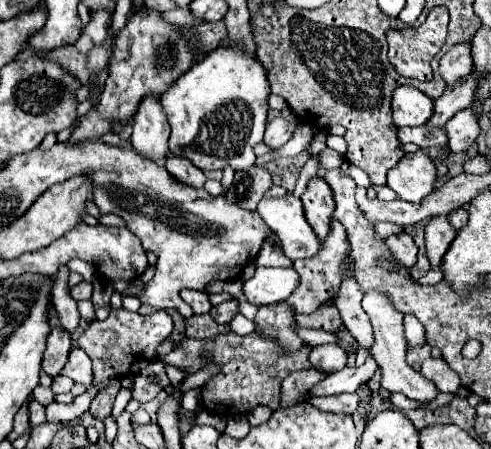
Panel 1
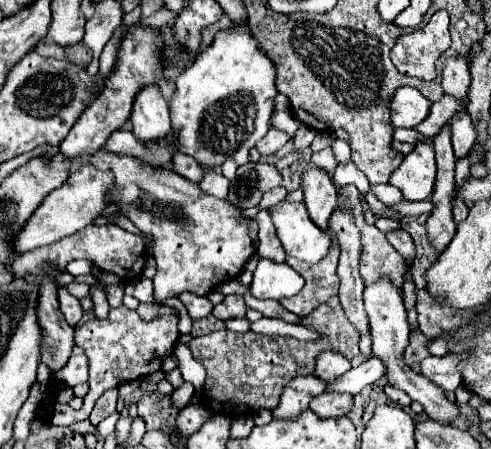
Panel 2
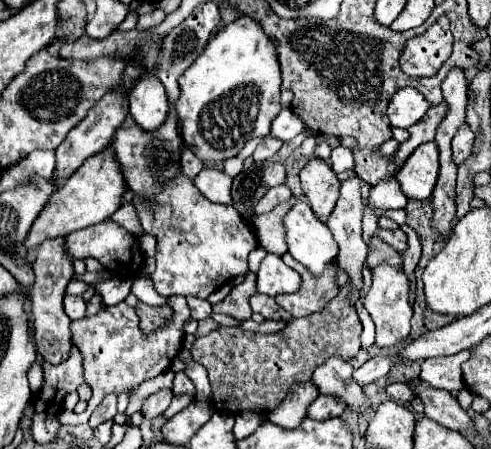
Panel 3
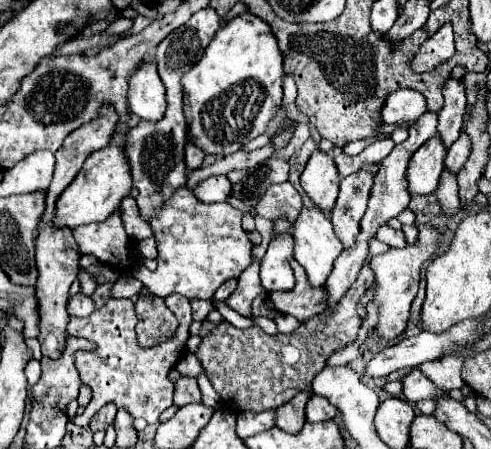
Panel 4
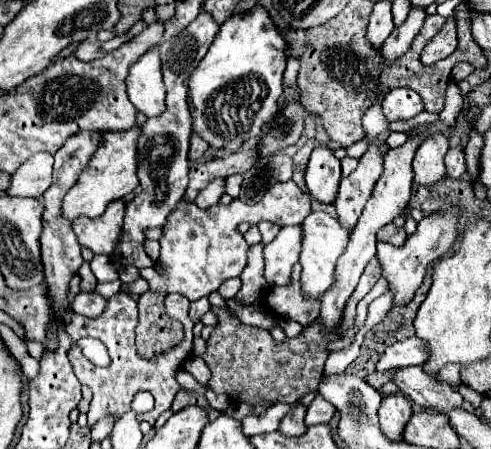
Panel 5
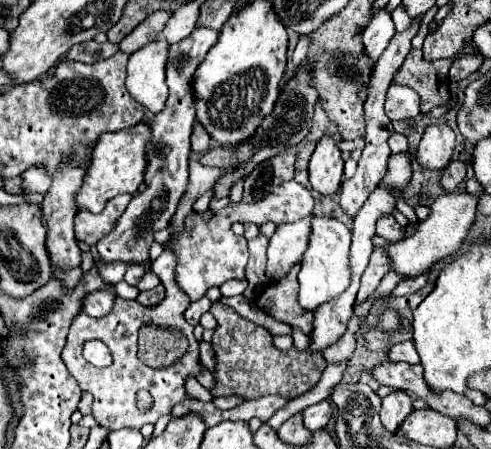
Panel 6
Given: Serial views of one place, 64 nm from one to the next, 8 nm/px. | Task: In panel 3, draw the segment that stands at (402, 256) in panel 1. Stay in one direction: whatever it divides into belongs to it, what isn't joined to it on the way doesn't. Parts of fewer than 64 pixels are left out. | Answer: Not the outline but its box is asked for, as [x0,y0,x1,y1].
[376,228,406,254]

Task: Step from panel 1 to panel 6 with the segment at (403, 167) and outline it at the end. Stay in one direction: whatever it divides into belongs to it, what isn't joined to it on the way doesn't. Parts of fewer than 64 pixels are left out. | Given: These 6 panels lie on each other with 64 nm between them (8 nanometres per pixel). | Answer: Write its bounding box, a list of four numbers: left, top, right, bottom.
[418,124,456,170]

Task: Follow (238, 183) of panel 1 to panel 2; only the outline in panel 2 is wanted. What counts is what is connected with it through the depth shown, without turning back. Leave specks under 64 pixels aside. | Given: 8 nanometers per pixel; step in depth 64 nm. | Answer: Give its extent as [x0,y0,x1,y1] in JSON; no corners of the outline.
[228,162,282,208]

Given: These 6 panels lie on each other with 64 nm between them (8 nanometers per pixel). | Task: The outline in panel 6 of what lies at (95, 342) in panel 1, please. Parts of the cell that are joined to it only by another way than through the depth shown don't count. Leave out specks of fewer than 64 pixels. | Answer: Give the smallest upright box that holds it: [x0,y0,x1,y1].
[62,248,202,430]

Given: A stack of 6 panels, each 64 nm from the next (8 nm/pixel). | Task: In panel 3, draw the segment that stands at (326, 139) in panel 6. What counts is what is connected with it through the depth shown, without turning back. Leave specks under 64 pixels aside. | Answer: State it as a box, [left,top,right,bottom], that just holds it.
[300,158,340,220]

